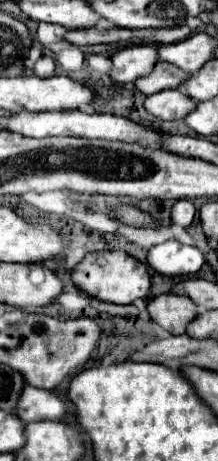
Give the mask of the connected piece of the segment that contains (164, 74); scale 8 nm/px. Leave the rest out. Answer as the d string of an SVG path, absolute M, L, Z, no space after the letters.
M156 63L152 73L136 79L134 85L140 93L150 95L160 89L176 89L186 77L188 77L188 73L180 71L178 67L172 67L170 63Z

